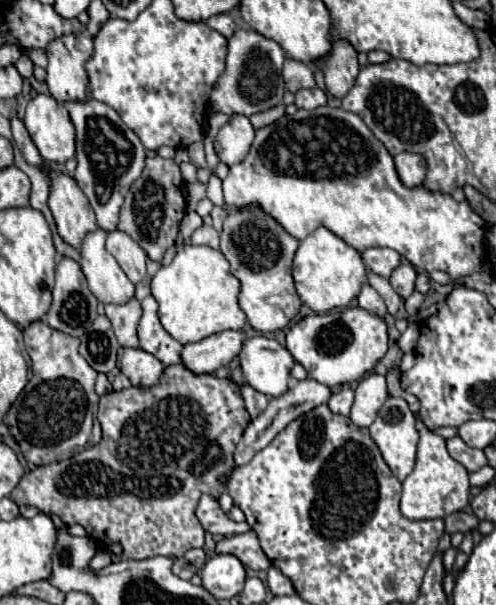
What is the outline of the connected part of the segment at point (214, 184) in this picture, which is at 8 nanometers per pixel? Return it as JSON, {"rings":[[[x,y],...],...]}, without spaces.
{"rings":[[[210,173],[210,181],[208,181],[208,199],[216,205],[216,207],[224,207],[224,199],[222,199],[222,181],[216,173]]]}

